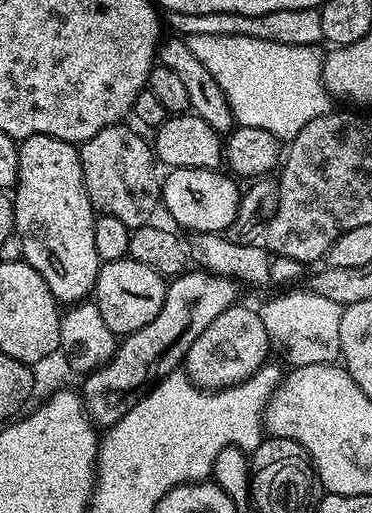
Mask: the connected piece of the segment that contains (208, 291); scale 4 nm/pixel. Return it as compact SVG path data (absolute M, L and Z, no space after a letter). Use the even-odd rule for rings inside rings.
M187 271L173 278L167 284L160 315L156 315L152 323L140 327L140 331L125 334L117 342L112 359L81 378L82 404L95 426L109 427L120 423L147 391L175 372L200 333L239 300L238 287L239 282L232 277L215 277L203 271Z

